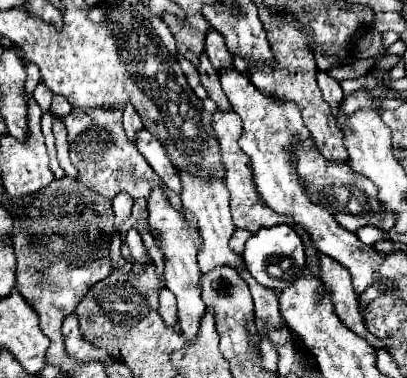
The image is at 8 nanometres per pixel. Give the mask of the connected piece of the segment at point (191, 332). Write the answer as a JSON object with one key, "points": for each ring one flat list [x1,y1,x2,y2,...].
{"points":[[154,188,152,196,148,200,148,222,150,228,154,232,156,244,160,246,164,260,166,260,166,288,174,292,176,300,178,300,178,324,182,328,182,334,188,340,194,340,198,336,200,330,200,318,202,312,206,312,206,306,202,302,202,288,200,288,200,268,198,268,198,232,196,228,190,228,184,214,176,212,164,190,162,188]]}

